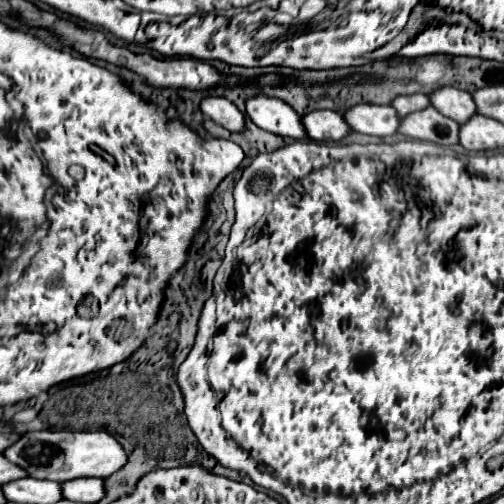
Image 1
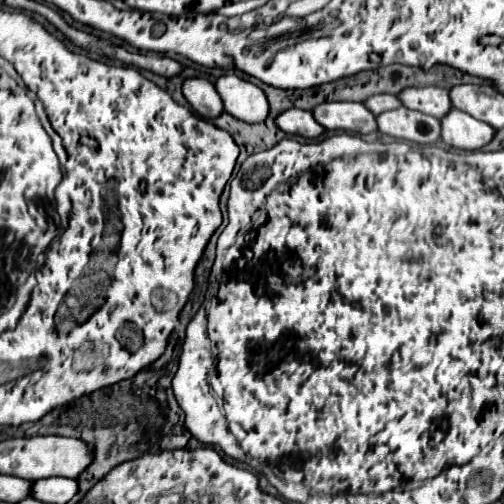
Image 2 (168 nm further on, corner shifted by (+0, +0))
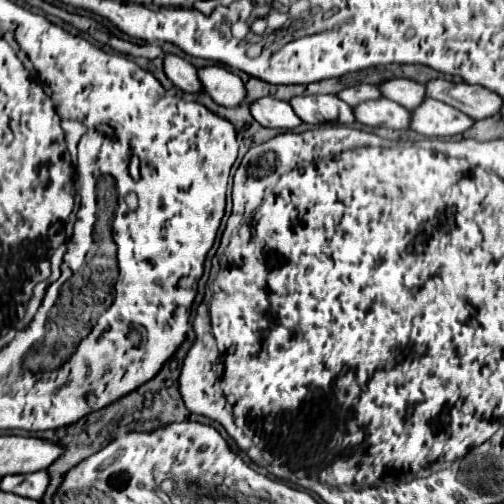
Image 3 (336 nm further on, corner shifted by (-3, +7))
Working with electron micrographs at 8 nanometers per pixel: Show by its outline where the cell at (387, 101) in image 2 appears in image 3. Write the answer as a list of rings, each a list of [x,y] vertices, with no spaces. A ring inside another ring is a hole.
[[[357,84],[353,88],[345,88],[339,98],[351,106],[357,106],[361,102],[367,102],[367,100],[379,100],[383,94],[379,90],[379,86],[373,86],[373,84]]]

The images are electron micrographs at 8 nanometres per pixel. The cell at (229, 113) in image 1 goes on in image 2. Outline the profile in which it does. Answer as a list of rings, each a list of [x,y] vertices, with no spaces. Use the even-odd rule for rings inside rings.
[[[198,77],[186,79],[182,83],[182,93],[186,101],[192,105],[192,109],[200,113],[204,119],[214,119],[224,111],[214,85],[206,79],[198,79]]]

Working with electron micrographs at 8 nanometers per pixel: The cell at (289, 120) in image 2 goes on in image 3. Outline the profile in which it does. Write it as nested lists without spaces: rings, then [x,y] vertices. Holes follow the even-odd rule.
[[[271,96],[253,102],[251,114],[261,126],[277,128],[277,130],[293,130],[303,124],[299,116],[295,116],[295,110],[291,108],[289,102],[283,102]]]

